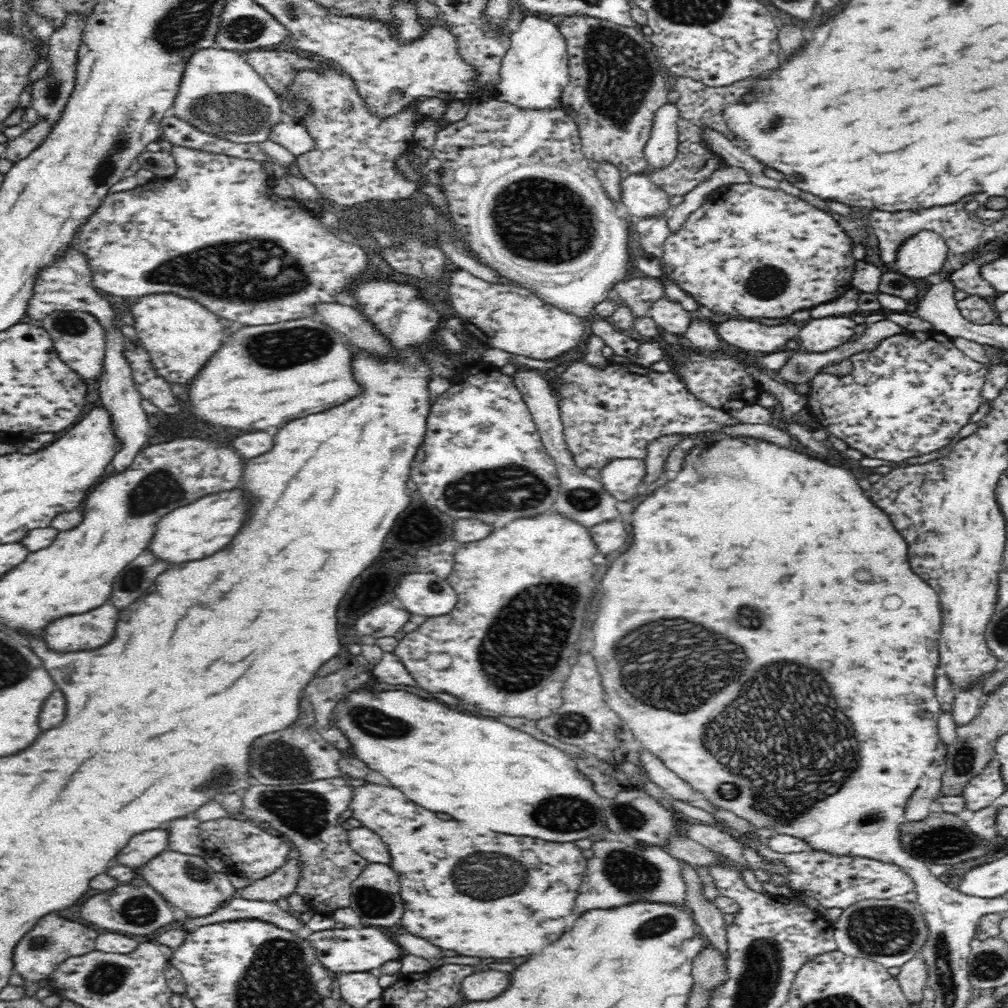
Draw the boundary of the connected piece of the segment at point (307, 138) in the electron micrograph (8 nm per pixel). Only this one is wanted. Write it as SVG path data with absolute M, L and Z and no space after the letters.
M285 120L269 128L266 138L287 148L292 154L304 154L314 148L314 139L300 122Z

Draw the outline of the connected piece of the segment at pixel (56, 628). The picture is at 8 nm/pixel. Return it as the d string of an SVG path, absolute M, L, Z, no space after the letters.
M110 604L98 606L90 614L78 614L78 618L62 618L46 630L46 644L62 650L92 650L112 640L118 622L118 610Z

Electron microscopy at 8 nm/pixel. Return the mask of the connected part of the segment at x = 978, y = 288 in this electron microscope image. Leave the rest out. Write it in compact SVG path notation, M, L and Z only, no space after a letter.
M985 252L980 257L970 261L970 264L965 264L962 269L956 270L950 274L946 280L950 281L954 285L954 290L963 290L970 295L976 295L981 297L994 296L996 297L998 292L996 289L986 282L980 275L980 266L998 259L1001 256L999 252Z

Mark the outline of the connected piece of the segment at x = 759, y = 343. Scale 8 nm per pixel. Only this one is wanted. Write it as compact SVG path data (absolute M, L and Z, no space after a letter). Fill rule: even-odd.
M731 319L716 327L715 332L728 344L766 353L784 350L788 340L796 339L801 329L794 323L767 326L746 319Z

